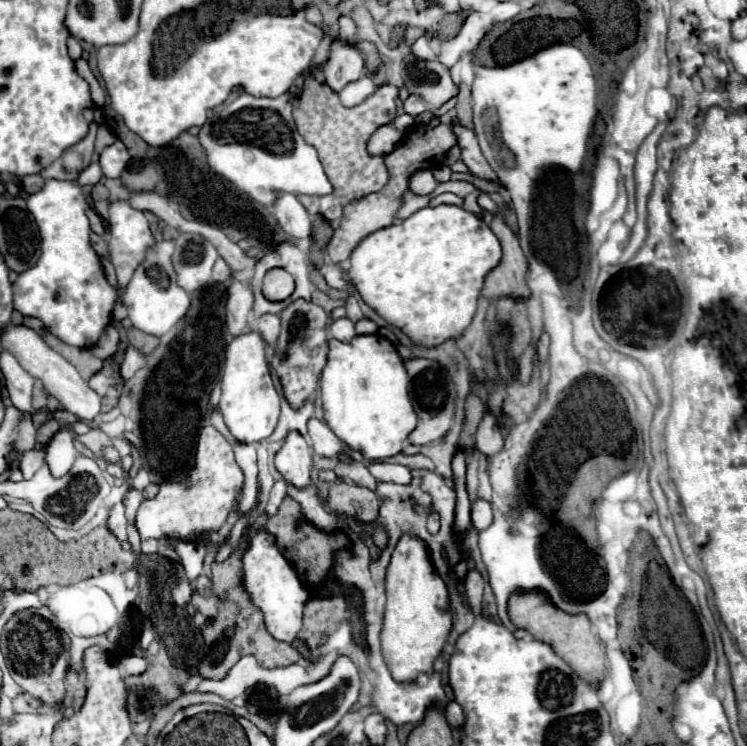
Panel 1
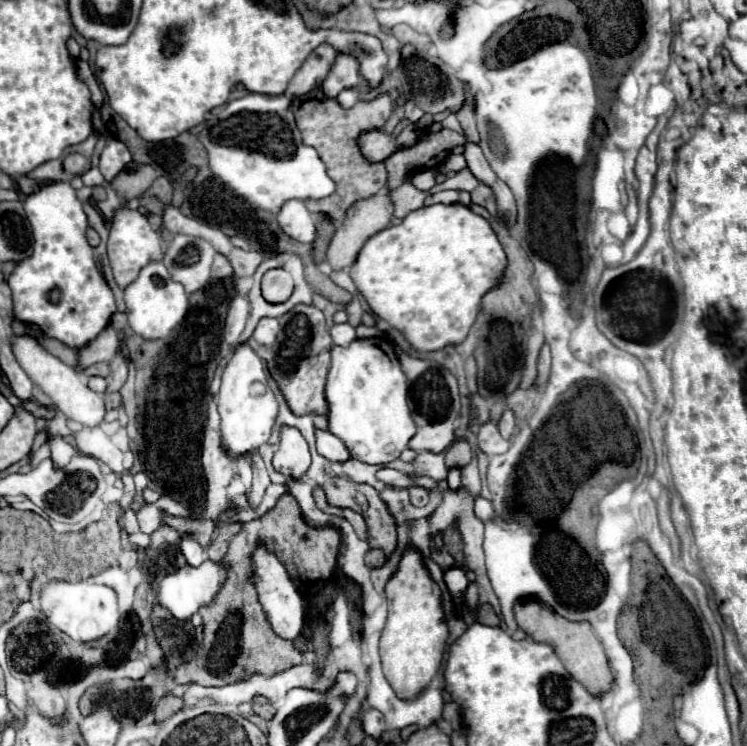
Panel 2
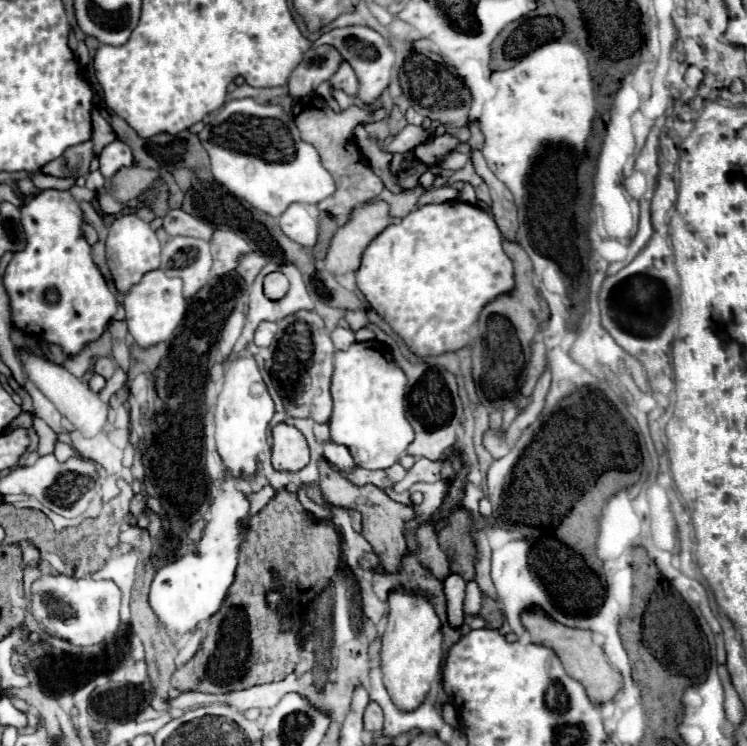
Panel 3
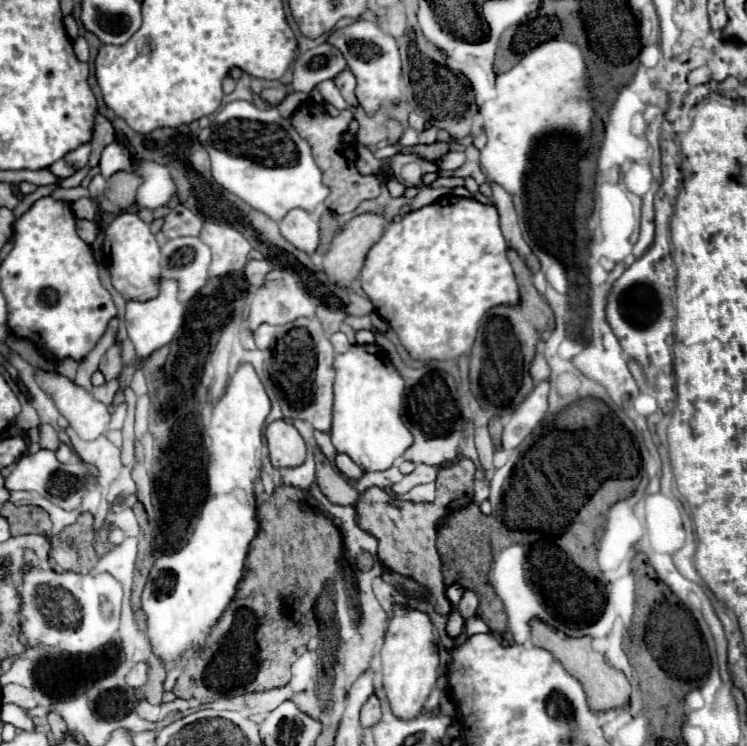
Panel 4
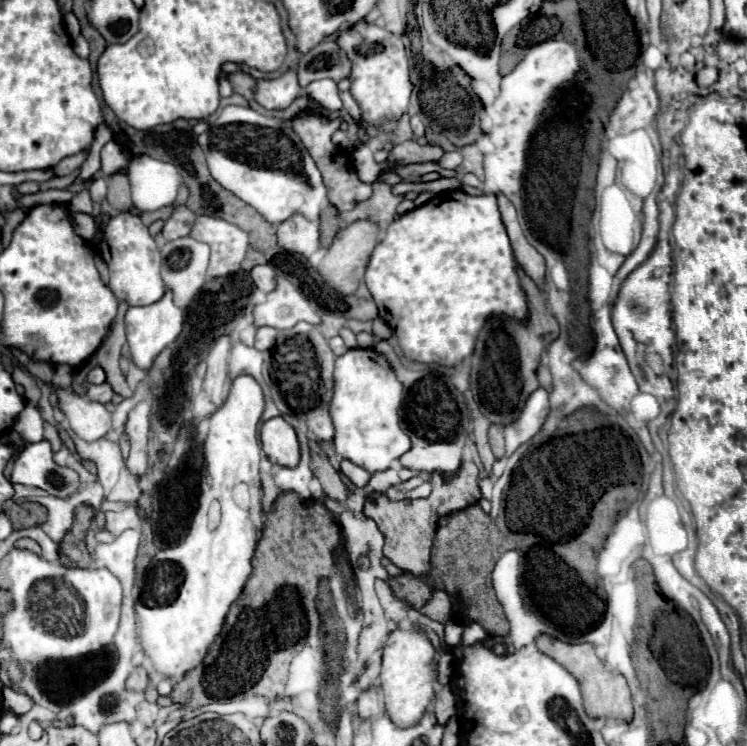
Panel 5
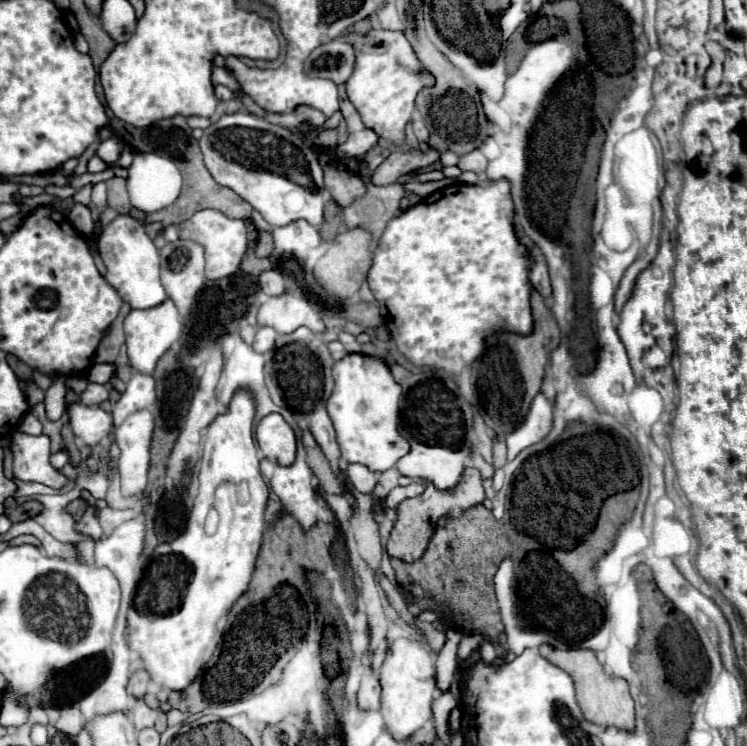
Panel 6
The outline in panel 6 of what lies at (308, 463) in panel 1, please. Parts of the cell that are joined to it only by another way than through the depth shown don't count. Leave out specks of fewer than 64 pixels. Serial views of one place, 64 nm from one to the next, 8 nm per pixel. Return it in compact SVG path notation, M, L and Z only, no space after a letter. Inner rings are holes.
M280 414L266 416L256 428L256 440L262 454L280 464L292 466L296 460L296 436Z

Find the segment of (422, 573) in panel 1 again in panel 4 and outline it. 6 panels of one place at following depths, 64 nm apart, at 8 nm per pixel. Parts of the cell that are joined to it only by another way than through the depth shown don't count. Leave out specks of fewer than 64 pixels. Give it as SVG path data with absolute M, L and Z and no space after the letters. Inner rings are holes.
M396 604L392 608L386 640L382 646L382 676L384 690L392 712L400 718L412 718L422 712L422 706L440 676L440 654L434 624L426 612Z

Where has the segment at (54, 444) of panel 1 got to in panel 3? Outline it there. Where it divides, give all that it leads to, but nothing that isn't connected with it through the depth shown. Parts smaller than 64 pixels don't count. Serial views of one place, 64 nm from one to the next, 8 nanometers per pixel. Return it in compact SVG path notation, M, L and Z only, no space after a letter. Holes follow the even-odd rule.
M56 442L56 448L54 448L54 456L56 456L56 460L60 460L60 462L66 462L70 456L74 456L76 454L76 450L72 448L72 446L68 446L68 444L64 444L64 442Z

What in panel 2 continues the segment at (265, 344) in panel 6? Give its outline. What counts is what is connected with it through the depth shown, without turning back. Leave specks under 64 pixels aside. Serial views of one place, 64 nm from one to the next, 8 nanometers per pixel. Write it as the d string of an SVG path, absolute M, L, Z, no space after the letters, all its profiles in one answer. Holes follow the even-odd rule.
M262 318L254 330L254 340L258 344L264 344L264 346L270 346L276 342L276 334L278 334L278 320L276 318Z

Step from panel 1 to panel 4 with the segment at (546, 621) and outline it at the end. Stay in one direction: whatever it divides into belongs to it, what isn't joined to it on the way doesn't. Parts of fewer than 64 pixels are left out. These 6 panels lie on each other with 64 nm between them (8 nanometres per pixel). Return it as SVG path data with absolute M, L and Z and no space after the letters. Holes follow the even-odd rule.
M532 620L530 626L532 626L532 636L536 636L536 638L532 638L534 646L540 646L540 648L546 648L548 652L552 652L556 656L556 660L560 660L560 664L566 668L566 672L570 676L574 676L576 680L580 680L592 710L608 710L608 708L620 708L620 706L628 704L630 684L628 684L626 676L620 670L608 666L606 658L592 648L590 636L572 638L572 636L566 636L564 632L556 630L544 622L538 622L538 620Z

